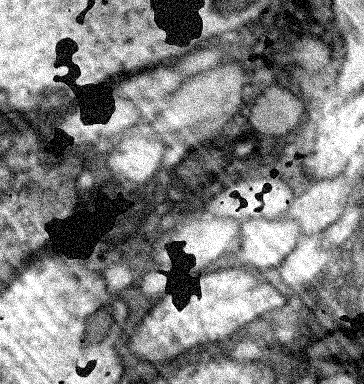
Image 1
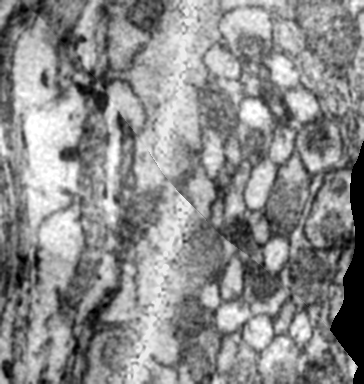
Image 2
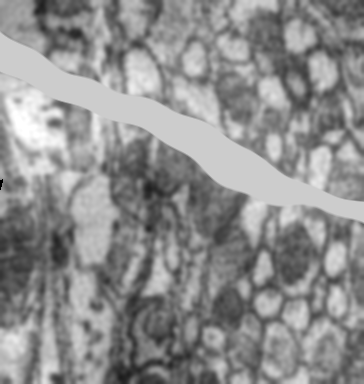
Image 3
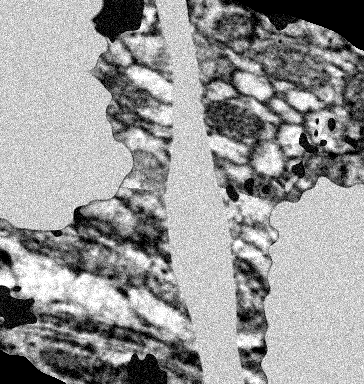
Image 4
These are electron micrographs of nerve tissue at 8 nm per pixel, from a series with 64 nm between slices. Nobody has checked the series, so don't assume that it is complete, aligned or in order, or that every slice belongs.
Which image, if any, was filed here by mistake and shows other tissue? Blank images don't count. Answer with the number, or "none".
1

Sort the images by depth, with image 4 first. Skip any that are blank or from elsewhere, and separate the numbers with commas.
4, 2, 3

